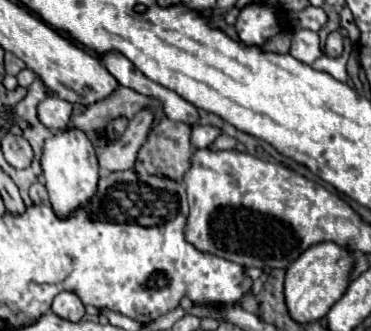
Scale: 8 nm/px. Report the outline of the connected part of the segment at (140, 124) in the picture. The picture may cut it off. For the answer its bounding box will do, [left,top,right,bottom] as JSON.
[98,108,154,170]

